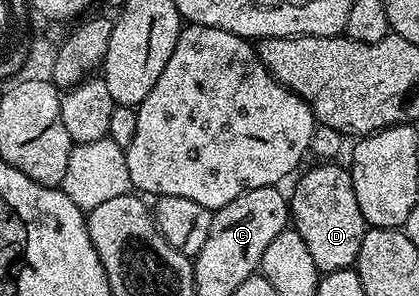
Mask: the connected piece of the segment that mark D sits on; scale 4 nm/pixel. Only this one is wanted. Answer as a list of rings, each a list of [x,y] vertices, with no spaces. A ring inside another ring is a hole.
[[[315,163],[289,193],[289,221],[305,239],[305,247],[320,274],[352,268],[361,251],[361,239],[369,228],[367,220],[357,207],[353,179],[339,163]]]

